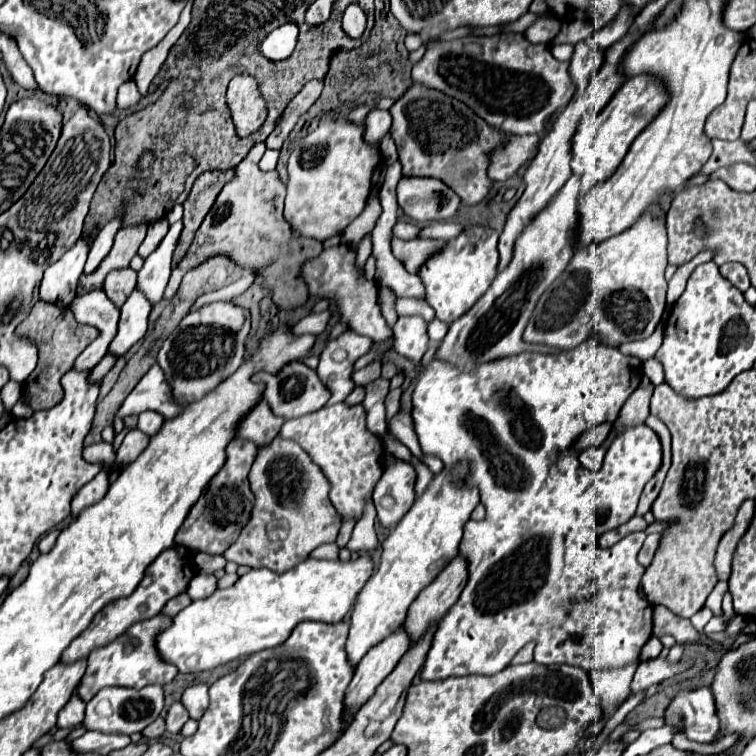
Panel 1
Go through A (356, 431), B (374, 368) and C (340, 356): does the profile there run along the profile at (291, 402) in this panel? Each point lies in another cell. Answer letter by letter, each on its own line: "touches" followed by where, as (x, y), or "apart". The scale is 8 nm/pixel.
A: touches (306, 413)
B: apart
C: touches (324, 385)

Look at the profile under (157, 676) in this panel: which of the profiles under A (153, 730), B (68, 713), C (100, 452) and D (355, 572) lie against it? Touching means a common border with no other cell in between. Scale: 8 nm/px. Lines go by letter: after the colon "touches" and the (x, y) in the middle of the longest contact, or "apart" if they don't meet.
A: apart
B: touches (79, 697)
C: apart
D: touches (160, 653)

